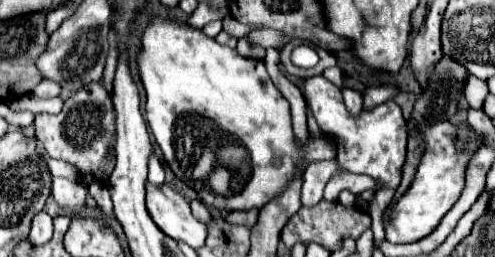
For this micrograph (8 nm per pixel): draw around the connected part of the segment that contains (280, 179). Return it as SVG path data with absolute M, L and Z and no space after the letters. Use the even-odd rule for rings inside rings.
M149 17L141 35L137 69L147 93L147 123L167 165L183 183L193 187L201 201L209 207L219 211L261 209L273 199L273 195L279 195L285 189L293 171L301 165L301 157L305 159L305 165L335 157L335 147L329 137L321 137L317 141L309 139L309 147L305 149L297 147L291 129L289 103L273 87L261 59L241 57L237 49L219 45L201 29L195 29L185 21Z

